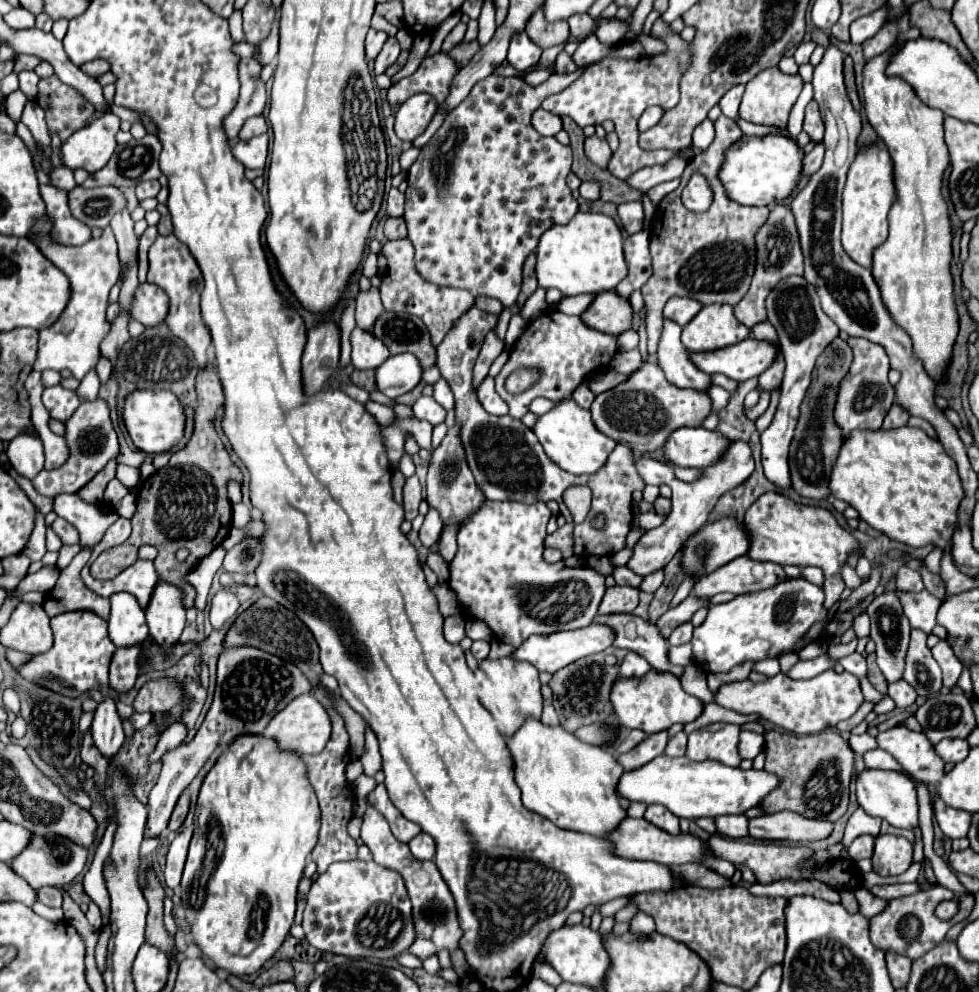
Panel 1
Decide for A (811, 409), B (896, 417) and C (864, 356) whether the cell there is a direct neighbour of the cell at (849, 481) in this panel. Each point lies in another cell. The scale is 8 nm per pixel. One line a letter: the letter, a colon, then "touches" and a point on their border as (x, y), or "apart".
A: touches (831, 470)
B: touches (893, 428)
C: touches (861, 429)

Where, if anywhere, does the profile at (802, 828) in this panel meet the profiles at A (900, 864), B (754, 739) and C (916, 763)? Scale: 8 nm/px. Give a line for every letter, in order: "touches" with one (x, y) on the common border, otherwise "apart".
A: apart
B: apart
C: apart

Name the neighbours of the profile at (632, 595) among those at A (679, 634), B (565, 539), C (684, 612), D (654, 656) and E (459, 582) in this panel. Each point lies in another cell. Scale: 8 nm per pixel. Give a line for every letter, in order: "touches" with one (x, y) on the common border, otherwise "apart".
A: apart
B: apart
C: apart
D: touches (615, 614)
E: touches (600, 601)

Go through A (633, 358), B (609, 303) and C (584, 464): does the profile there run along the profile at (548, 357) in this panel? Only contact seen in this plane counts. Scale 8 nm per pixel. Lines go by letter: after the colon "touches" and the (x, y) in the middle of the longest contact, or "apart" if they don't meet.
A: touches (612, 359)
B: touches (595, 328)
C: touches (563, 400)

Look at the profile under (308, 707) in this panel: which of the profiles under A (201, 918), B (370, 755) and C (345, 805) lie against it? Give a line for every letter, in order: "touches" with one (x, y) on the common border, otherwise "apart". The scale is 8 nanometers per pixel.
A: touches (278, 747)
B: apart
C: touches (330, 724)

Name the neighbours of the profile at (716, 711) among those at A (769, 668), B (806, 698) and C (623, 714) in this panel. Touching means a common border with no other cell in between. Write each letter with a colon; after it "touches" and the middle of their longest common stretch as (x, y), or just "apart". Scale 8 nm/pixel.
A: apart
B: touches (736, 710)
C: touches (697, 717)

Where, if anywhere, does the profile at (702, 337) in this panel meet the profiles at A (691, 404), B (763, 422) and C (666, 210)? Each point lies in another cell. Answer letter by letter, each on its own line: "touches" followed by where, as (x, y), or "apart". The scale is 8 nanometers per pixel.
A: apart
B: apart
C: touches (719, 303)

